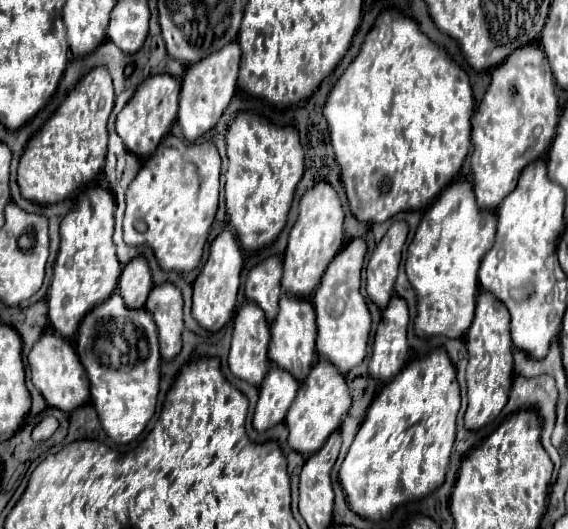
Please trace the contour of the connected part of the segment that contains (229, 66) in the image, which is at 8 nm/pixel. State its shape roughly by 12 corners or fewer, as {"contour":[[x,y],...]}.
{"contour":[[237,41],[187,67],[177,123],[211,131],[237,91]]}

